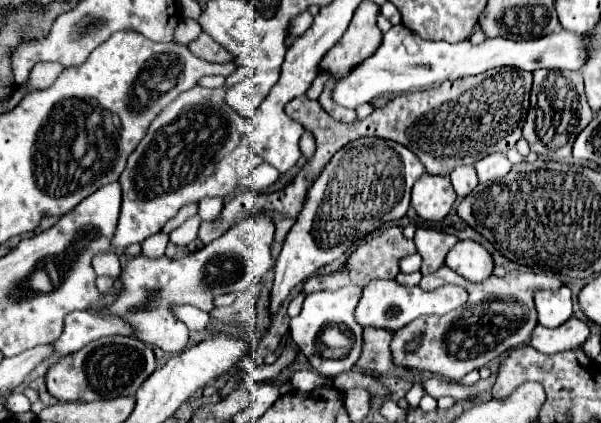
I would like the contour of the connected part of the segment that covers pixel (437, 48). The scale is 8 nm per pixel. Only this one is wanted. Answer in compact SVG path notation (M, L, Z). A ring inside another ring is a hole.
M403 24L393 26L379 46L379 50L359 64L349 76L335 82L333 98L337 104L347 108L357 108L383 94L401 94L407 90L427 88L433 84L441 84L445 80L459 80L465 76L475 76L487 72L491 68L521 68L521 70L537 70L537 68L561 68L561 70L579 70L583 64L583 40L567 30L557 30L549 36L537 40L505 40L505 38L487 38L483 44L473 46L469 40L449 44L449 42L429 42L421 40L417 34L409 32Z

